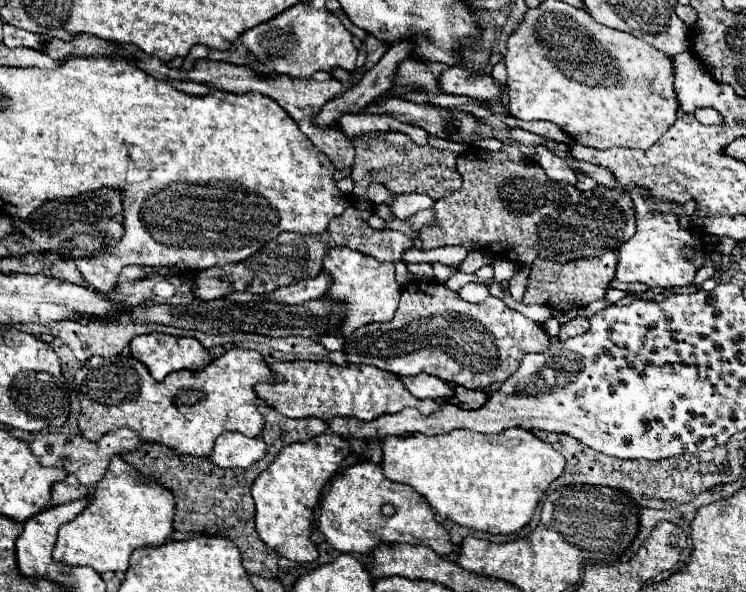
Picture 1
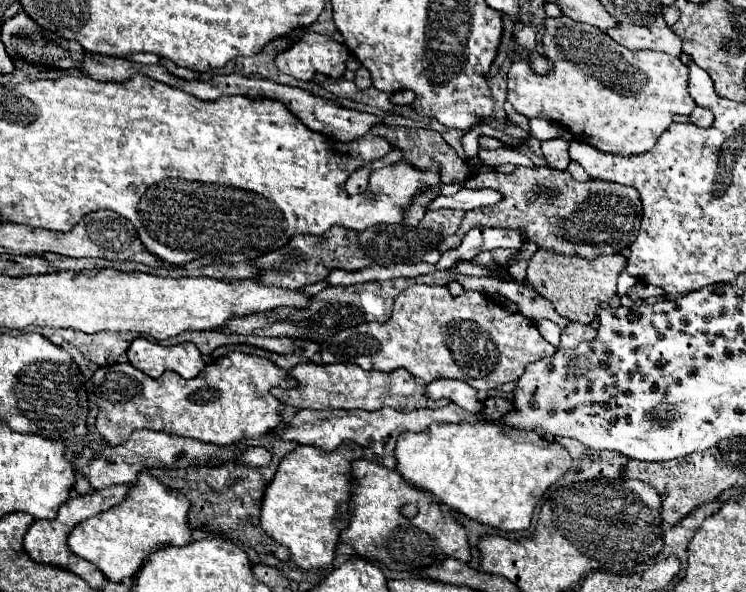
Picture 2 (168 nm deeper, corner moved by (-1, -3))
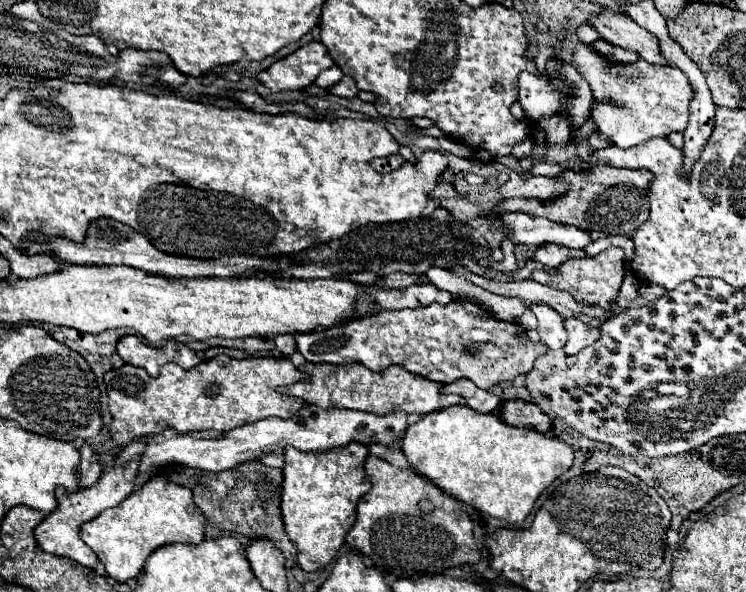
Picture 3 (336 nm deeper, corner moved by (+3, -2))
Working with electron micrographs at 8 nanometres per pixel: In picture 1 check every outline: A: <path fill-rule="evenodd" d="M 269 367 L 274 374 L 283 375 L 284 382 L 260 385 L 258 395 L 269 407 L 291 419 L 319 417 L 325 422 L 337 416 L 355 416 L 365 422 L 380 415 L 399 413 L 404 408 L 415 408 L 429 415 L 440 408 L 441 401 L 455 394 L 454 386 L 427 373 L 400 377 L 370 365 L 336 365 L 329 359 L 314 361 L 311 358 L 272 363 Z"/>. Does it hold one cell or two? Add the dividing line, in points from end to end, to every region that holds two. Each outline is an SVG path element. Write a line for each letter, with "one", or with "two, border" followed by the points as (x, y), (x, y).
A: two, border (400, 377), (399, 379), (405, 388), (417, 398), (428, 397), (440, 401)

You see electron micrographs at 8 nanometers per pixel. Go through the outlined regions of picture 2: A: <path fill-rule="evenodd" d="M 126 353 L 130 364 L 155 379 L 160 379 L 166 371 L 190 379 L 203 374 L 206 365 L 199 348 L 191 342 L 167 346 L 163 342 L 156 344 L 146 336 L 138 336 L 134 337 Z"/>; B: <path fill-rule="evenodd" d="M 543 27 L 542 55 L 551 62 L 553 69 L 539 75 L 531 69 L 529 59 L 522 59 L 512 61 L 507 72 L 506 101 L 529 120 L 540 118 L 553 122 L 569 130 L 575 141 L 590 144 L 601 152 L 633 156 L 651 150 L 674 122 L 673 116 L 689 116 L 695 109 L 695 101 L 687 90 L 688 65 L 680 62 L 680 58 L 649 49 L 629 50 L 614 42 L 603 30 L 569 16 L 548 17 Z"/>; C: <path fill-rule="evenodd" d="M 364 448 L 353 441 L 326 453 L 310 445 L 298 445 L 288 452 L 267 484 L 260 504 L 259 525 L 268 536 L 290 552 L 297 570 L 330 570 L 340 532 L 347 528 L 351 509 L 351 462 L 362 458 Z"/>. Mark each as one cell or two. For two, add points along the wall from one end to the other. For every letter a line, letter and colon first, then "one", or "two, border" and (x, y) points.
A: one
B: one
C: one

